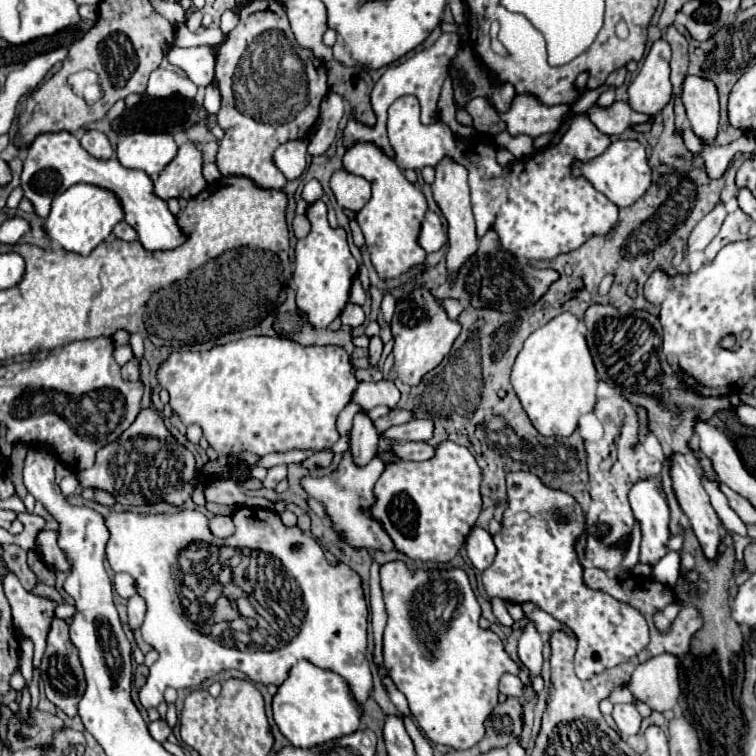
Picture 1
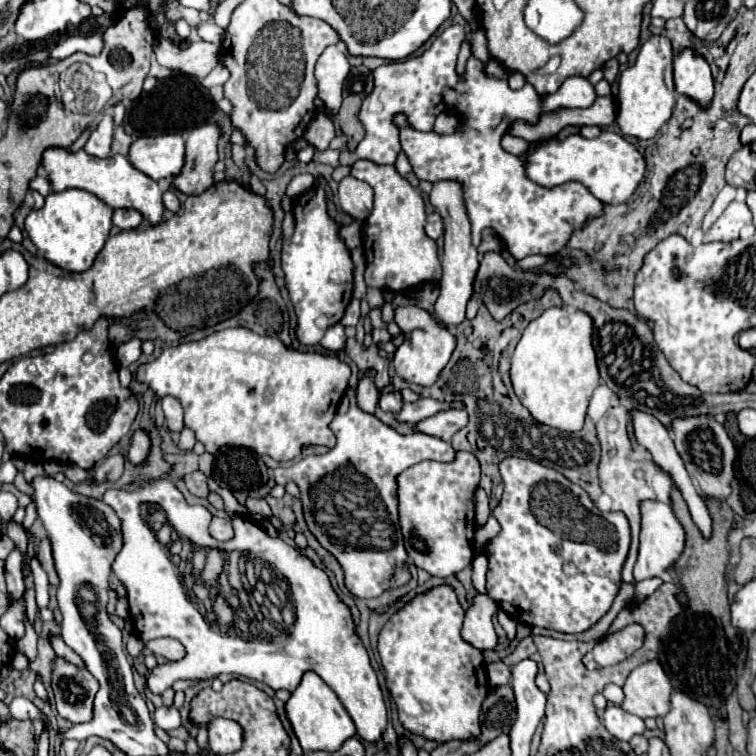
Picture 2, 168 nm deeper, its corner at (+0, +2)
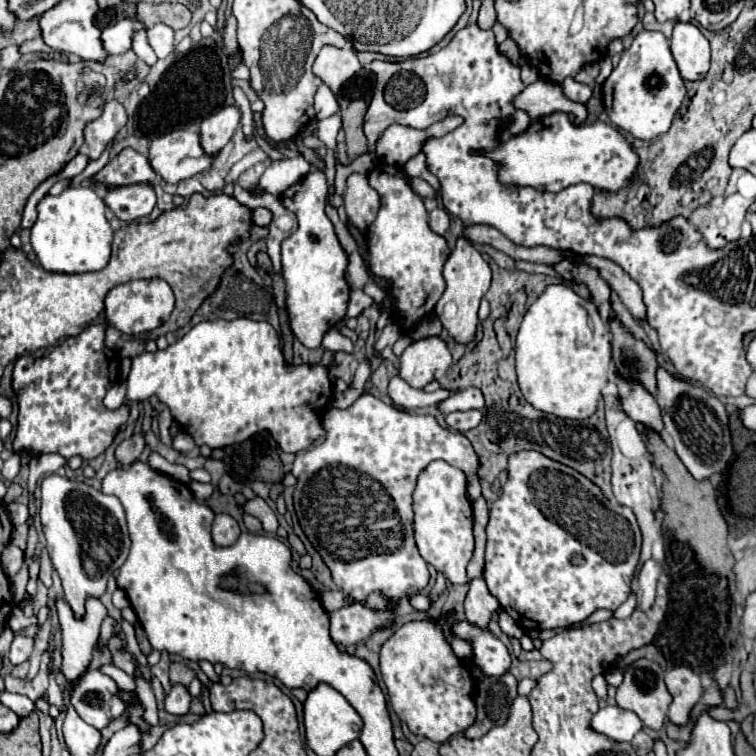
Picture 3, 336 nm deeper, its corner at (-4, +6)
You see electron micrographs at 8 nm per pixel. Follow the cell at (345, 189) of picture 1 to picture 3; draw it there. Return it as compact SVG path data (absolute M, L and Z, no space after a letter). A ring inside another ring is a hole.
M352 173L348 177L344 207L346 207L348 219L358 229L366 229L376 219L376 211L380 209L380 195L376 195L376 189L370 187L366 175Z

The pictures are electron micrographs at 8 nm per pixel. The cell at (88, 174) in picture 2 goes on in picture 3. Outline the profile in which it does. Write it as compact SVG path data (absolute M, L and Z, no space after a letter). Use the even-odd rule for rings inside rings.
M126 147L114 159L110 159L110 163L102 171L98 171L92 179L96 187L112 189L112 187L124 187L136 183L154 185L156 173L144 155Z

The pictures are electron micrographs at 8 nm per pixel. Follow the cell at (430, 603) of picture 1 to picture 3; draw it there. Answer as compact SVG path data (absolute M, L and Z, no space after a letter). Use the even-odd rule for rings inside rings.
M454 611L436 619L408 621L396 629L380 649L380 671L394 711L414 735L436 743L444 743L448 737L462 733L476 719L476 681L446 641L448 617L454 617Z

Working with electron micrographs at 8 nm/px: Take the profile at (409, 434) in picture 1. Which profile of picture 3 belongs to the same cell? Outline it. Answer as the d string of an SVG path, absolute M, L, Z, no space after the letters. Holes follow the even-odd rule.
M454 411L454 413L448 413L446 415L446 425L452 429L452 431L468 431L472 427L476 427L482 419L482 411Z

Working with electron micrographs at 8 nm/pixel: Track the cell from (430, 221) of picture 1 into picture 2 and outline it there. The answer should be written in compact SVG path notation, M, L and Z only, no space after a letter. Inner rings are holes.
M430 213L428 221L426 221L426 235L430 239L438 239L444 233L444 225L442 225L442 217L438 213Z

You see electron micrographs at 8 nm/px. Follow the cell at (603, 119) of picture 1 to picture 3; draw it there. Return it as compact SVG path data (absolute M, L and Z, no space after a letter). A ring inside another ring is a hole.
M538 79L530 83L524 93L514 99L516 109L528 111L530 119L536 121L538 117L550 115L552 111L572 113L578 123L584 123L588 117L588 109L582 103L574 103L562 95L562 87L548 79Z

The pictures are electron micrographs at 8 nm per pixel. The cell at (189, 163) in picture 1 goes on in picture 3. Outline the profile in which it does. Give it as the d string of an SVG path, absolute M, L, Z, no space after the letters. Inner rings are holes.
M236 105L224 107L218 113L210 115L200 125L200 145L206 155L216 155L230 141L240 121L240 109Z

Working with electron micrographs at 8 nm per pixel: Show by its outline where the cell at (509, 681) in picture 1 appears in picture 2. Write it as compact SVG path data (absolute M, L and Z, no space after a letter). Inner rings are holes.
M498 661L498 663L490 663L488 667L486 667L486 671L488 671L488 683L492 685L492 687L500 687L500 685L506 685L508 681L510 681L510 667L506 665L506 663L502 663L502 661Z

